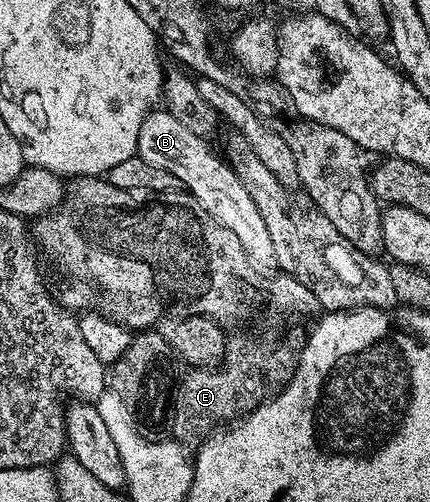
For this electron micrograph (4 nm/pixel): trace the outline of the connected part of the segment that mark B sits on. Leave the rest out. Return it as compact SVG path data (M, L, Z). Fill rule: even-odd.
M156 108L147 115L147 119L139 129L138 157L143 158L156 168L165 168L176 183L188 194L192 194L212 216L218 218L219 223L237 240L241 240L241 248L245 248L245 256L260 271L267 272L275 266L273 256L273 242L269 240L269 232L265 228L265 222L261 220L261 214L257 212L257 206L253 204L253 198L249 192L245 192L245 186L235 176L235 169L230 161L218 158L210 150L208 139L199 138L181 120L177 120L166 108Z

